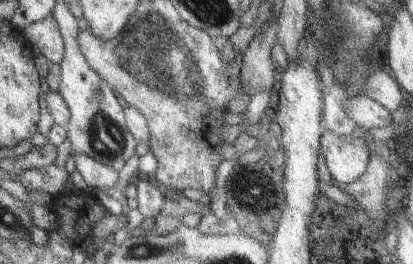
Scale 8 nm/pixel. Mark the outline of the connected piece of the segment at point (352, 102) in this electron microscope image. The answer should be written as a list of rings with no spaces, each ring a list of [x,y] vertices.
[[[356,94],[356,96],[346,98],[344,111],[348,114],[350,120],[365,128],[366,131],[392,127],[392,122],[395,122],[392,114],[386,108],[363,94]]]

